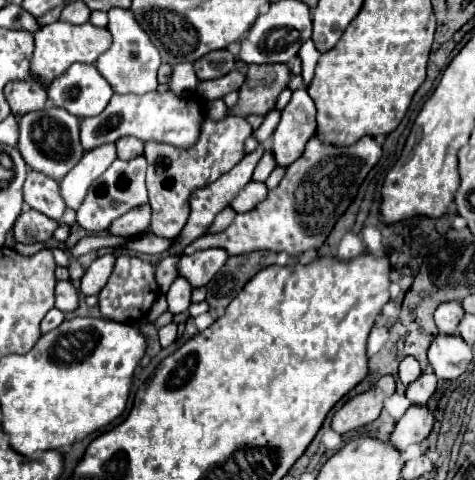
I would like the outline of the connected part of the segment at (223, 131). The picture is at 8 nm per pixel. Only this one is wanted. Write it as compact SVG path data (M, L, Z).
M228 115L222 121L212 121L212 119L204 117L202 135L192 149L174 149L172 145L148 141L144 147L144 157L148 159L146 185L148 185L150 207L152 207L150 231L164 239L178 237L178 233L184 227L188 213L190 213L188 195L196 187L214 183L218 177L222 177L232 167L236 167L246 155L244 143L252 133L254 133L254 129L248 125L248 121L244 117Z

